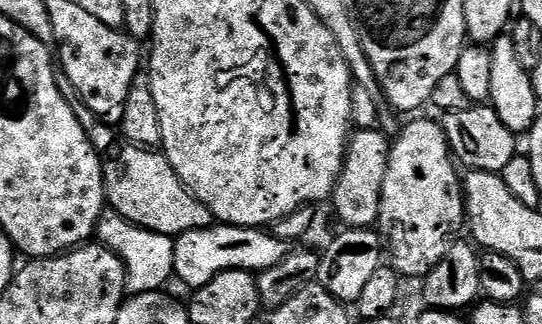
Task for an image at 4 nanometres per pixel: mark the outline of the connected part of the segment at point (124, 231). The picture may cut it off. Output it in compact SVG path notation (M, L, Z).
M107 208L99 221L97 238L125 264L128 295L153 294L162 291L167 281L172 281L175 272L175 238L172 235L135 226L115 210Z

